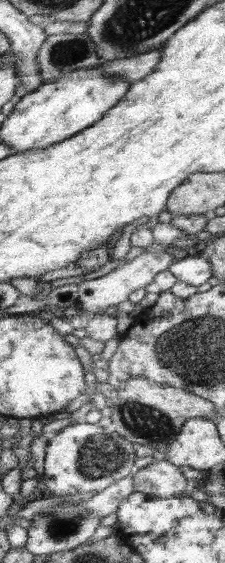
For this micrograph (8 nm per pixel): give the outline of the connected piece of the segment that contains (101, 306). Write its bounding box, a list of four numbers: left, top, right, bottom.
[78,248,174,316]

